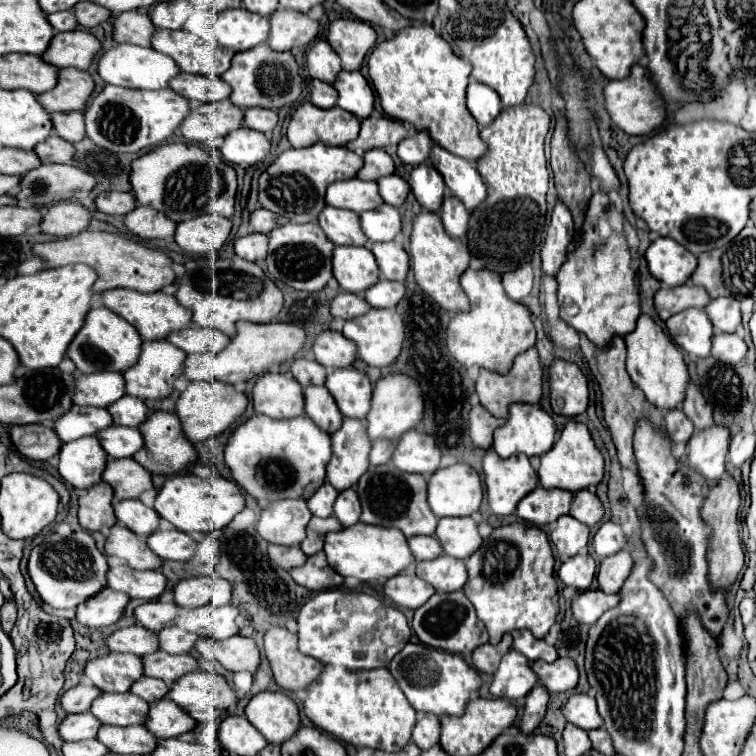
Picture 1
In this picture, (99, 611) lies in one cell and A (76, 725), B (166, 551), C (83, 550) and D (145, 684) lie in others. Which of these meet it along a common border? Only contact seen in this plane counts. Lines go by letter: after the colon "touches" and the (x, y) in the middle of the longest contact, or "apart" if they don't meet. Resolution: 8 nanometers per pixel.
A: apart
B: apart
C: touches (92, 595)
D: apart

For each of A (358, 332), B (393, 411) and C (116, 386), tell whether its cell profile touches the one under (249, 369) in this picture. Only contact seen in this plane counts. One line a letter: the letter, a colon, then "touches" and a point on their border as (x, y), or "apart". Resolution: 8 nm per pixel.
A: apart
B: apart
C: apart

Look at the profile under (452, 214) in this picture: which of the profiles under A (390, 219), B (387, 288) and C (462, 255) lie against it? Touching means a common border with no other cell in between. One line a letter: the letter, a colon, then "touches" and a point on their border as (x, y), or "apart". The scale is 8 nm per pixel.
A: apart
B: apart
C: touches (447, 230)

